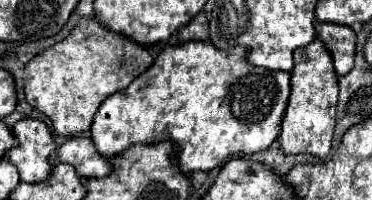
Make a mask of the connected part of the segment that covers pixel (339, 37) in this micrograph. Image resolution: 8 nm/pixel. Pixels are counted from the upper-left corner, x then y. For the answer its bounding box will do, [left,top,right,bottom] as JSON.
[315,22,355,76]

